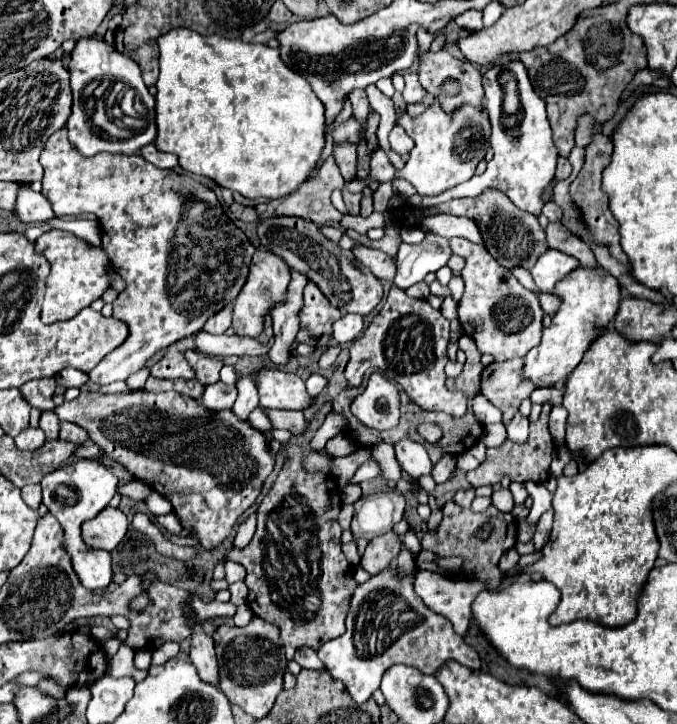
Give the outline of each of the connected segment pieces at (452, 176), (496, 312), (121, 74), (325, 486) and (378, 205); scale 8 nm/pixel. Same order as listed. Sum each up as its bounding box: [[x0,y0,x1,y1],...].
[[396,99,490,195],[450,239,544,361],[66,35,156,157],[228,445,356,661],[373,182,391,212]]

